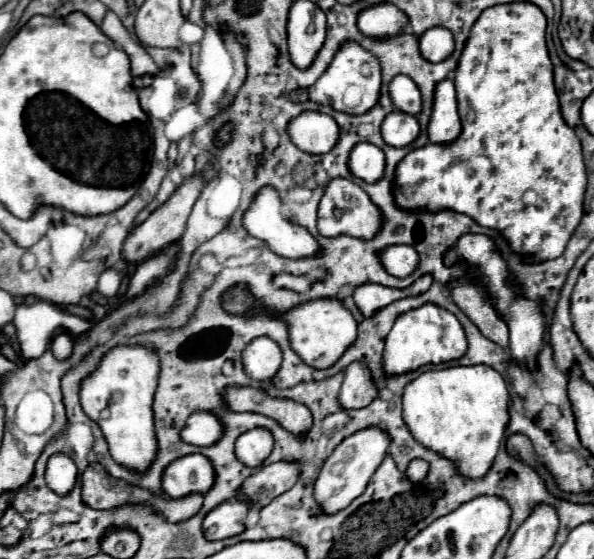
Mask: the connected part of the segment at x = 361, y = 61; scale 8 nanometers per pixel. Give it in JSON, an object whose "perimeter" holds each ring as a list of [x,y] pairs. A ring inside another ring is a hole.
{"perimeter":[[[345,41],[337,49],[337,53],[335,53],[333,61],[329,63],[329,67],[325,69],[325,73],[309,89],[309,99],[317,101],[321,105],[331,105],[333,109],[339,109],[339,111],[345,111],[351,115],[361,115],[375,105],[375,101],[379,99],[379,89],[381,89],[379,59],[371,51],[363,49],[359,43]]]}

